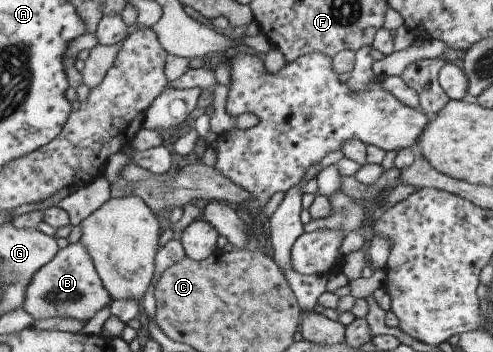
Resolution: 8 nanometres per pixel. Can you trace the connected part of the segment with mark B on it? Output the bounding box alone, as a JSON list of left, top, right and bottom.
[23,241,114,320]

